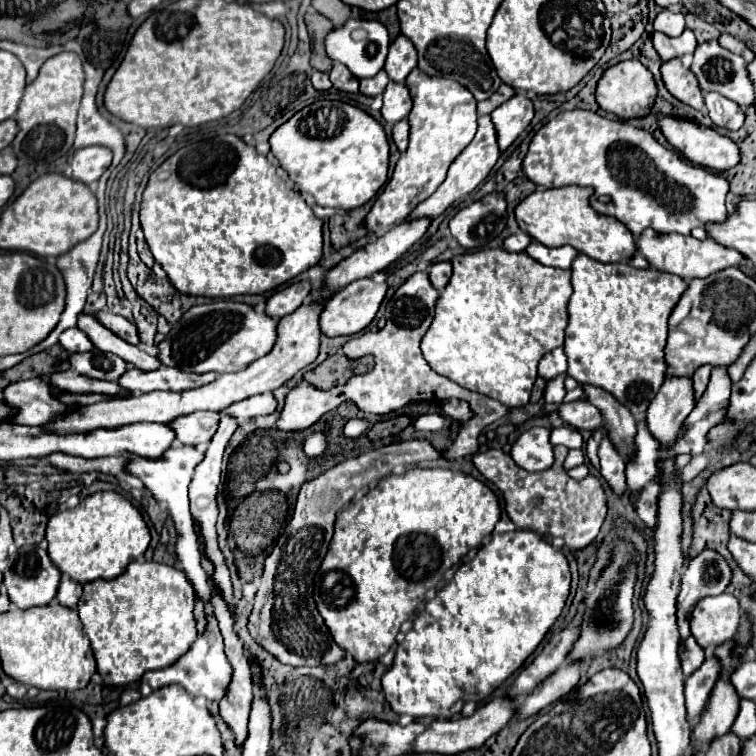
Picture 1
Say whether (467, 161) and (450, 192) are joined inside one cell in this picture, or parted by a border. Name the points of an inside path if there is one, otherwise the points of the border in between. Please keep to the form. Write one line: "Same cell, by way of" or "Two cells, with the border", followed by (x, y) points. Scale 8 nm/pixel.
Same cell, by way of (464, 182)

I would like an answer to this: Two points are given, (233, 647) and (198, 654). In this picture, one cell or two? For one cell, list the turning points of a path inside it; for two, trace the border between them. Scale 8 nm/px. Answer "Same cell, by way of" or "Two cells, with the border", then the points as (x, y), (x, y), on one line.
Two cells, with the border (208, 602), (213, 608), (213, 615), (217, 620), (217, 625), (223, 638), (224, 652), (232, 667), (229, 688), (226, 690), (226, 695), (220, 700)

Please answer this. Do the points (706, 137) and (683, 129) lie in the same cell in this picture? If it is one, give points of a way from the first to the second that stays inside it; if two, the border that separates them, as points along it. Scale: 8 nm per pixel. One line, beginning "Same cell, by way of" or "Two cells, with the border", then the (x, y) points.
Same cell, by way of (694, 135)

